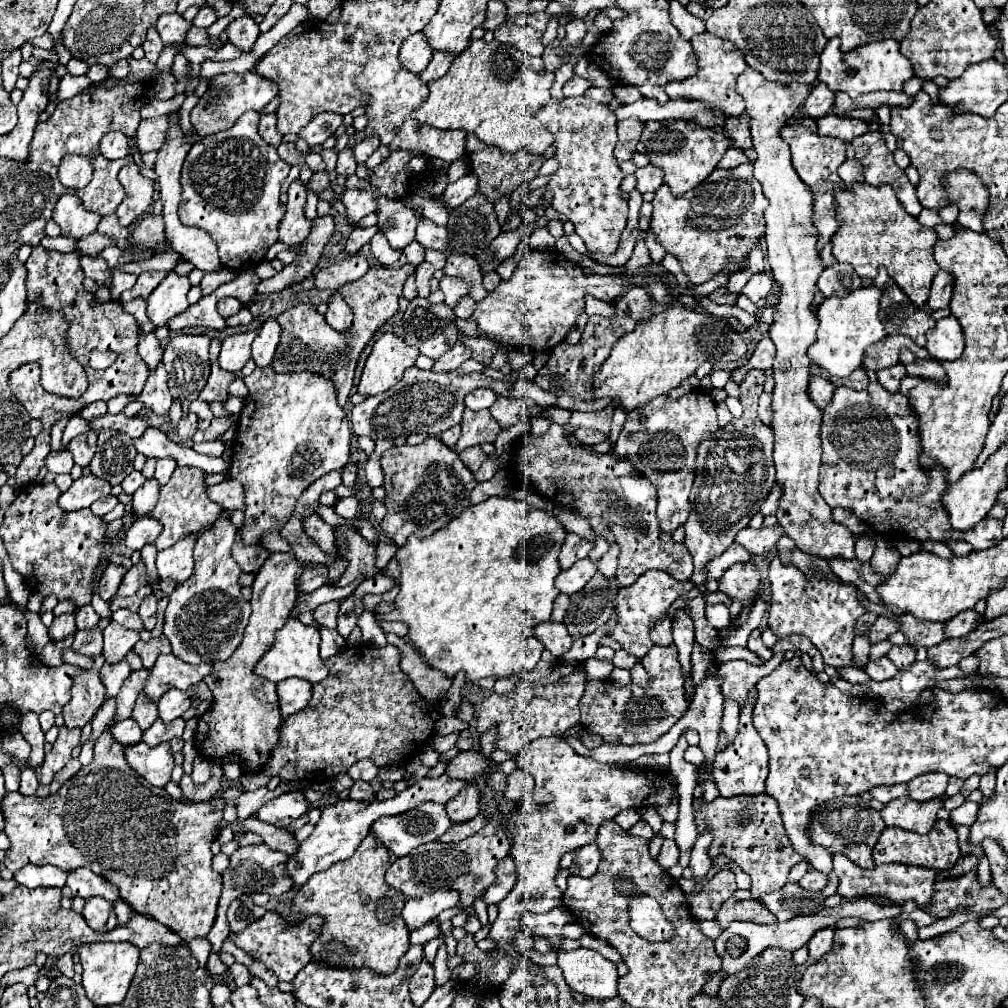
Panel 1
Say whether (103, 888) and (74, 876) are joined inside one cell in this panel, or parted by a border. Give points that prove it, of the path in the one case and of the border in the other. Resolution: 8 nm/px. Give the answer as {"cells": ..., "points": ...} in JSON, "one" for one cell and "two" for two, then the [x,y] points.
{"cells":"one","points":[[93,892]]}

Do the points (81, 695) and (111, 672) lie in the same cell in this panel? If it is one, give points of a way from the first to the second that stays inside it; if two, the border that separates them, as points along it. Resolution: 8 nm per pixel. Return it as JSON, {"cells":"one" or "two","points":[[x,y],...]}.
{"cells":"two","points":[[105,662],[104,665],[102,665],[102,668],[100,669],[100,679],[102,680],[102,683],[106,686],[106,698]]}

